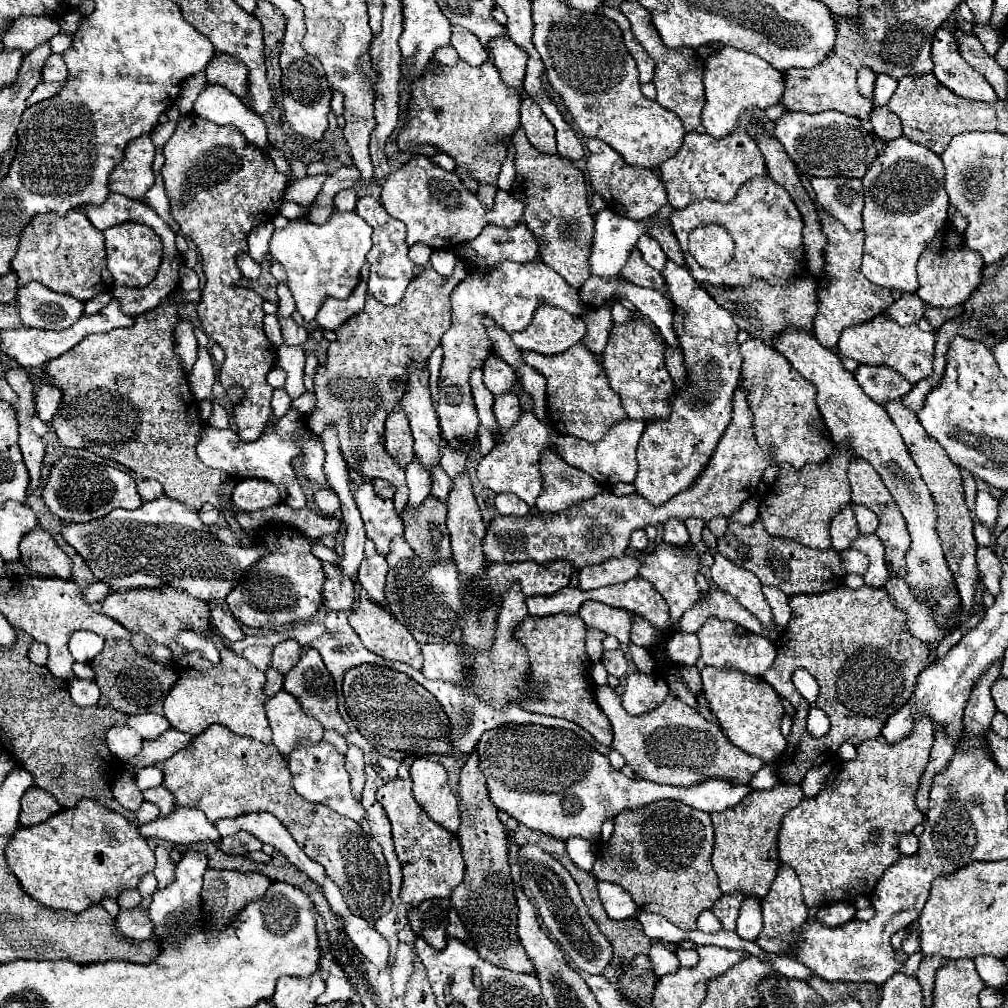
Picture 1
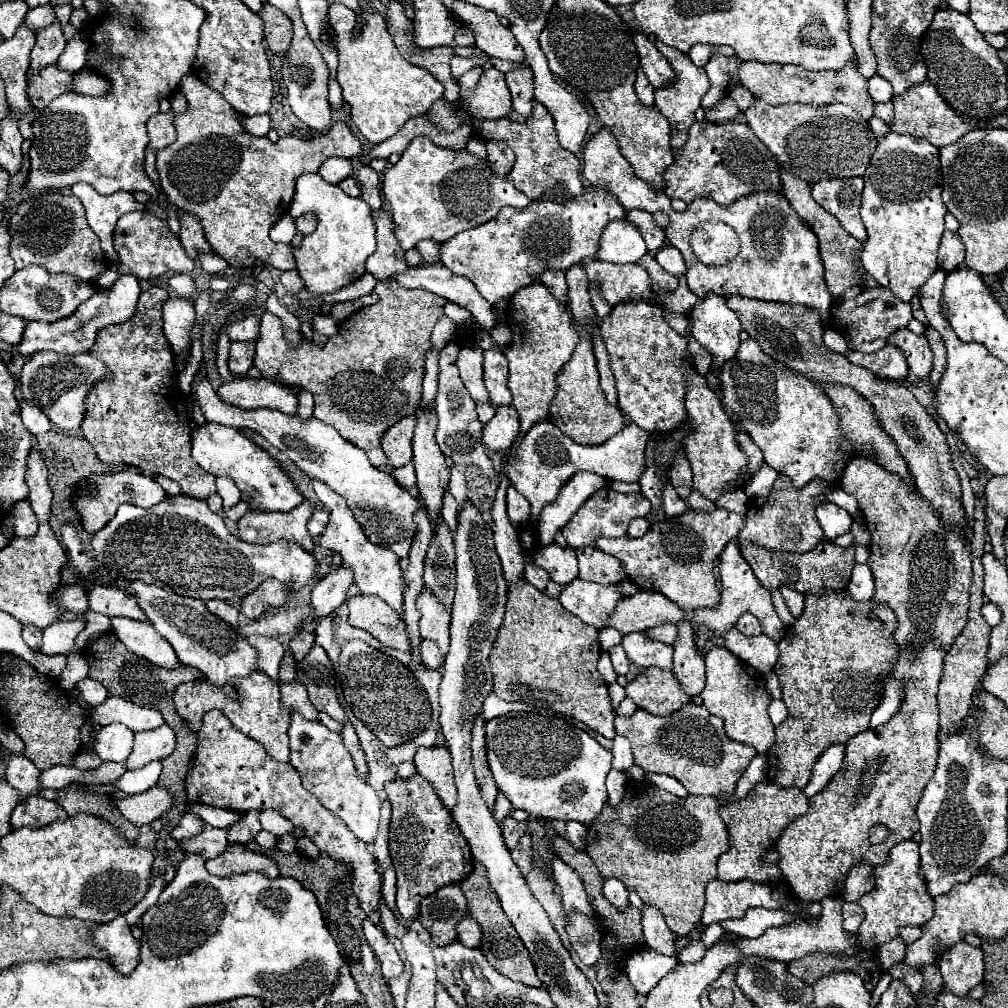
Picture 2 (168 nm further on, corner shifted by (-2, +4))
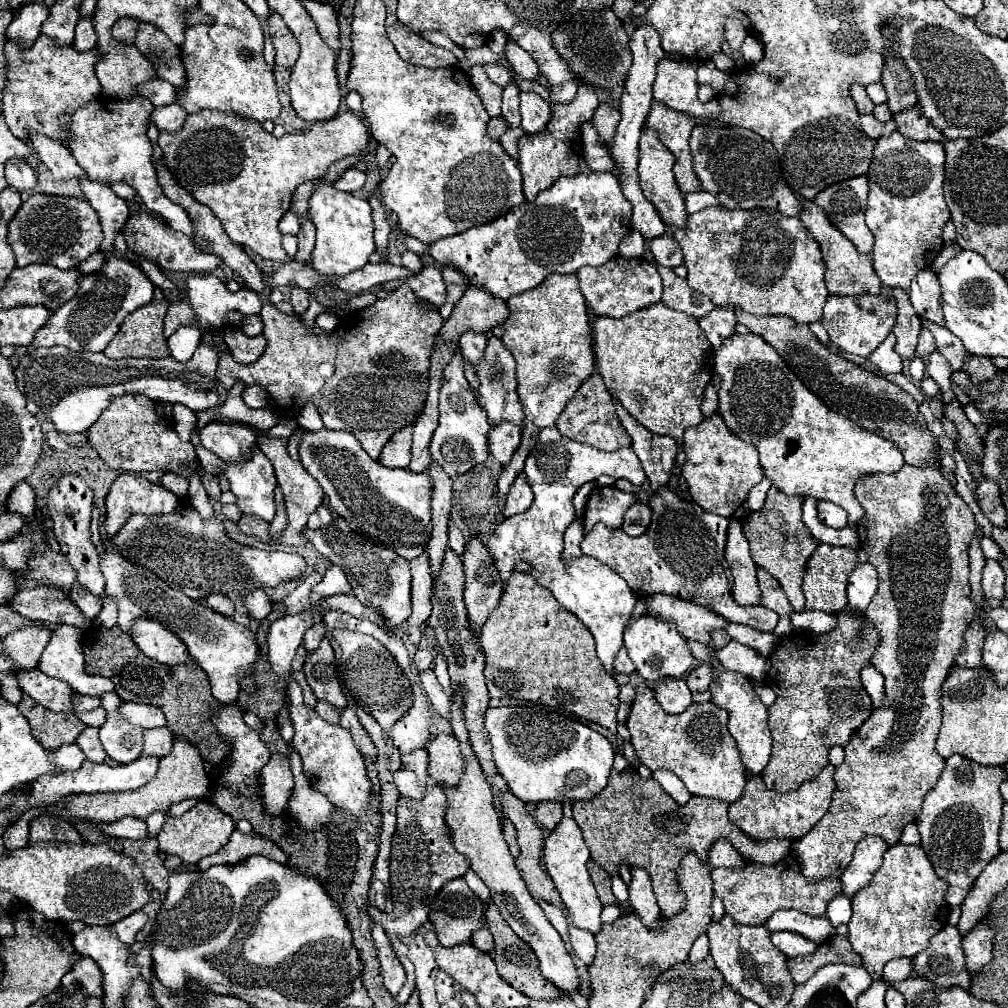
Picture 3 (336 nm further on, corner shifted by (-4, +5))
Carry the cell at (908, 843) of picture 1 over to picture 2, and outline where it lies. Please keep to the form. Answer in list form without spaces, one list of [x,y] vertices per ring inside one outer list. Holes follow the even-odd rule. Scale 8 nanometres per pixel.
[[[913,839],[897,843],[887,861],[875,867],[875,887],[857,903],[865,911],[865,919],[857,929],[857,937],[859,945],[869,951],[875,951],[879,945],[897,939],[901,927],[921,927],[933,917],[933,897],[927,893],[925,879],[919,873],[919,845]]]

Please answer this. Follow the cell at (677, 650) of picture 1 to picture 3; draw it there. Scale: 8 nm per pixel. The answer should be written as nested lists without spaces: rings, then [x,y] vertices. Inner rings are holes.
[[[641,616],[633,626],[625,630],[625,648],[629,652],[629,658],[637,666],[637,672],[651,684],[665,678],[683,678],[693,666],[693,656],[685,646],[685,638],[677,634],[671,624],[655,622],[655,618],[651,616]]]

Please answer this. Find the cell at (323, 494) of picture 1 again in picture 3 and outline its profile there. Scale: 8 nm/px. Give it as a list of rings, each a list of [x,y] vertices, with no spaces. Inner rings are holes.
[[[337,516],[327,528],[323,528],[323,534],[316,534],[316,531],[306,528],[305,536],[319,554],[323,554],[327,560],[343,568],[361,604],[371,608],[381,608],[391,628],[407,620],[407,616],[411,614],[411,598],[409,598],[411,574],[409,574],[409,562],[405,558],[353,534],[347,520],[341,516]]]

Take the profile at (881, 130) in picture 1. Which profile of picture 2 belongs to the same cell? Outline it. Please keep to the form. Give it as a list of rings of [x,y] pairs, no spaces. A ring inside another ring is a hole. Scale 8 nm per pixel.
[[[887,101],[887,103],[877,103],[875,105],[875,117],[883,119],[887,125],[891,125],[893,121],[893,103]]]

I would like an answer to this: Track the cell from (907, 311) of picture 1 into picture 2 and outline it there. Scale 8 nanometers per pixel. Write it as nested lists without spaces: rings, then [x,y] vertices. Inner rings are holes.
[[[883,287],[863,289],[859,295],[847,297],[841,303],[833,301],[829,313],[831,313],[831,327],[847,341],[851,351],[861,353],[879,351],[881,347],[885,347],[889,335],[893,335],[901,327],[907,327],[907,323],[913,319],[909,303],[899,301],[889,289]]]

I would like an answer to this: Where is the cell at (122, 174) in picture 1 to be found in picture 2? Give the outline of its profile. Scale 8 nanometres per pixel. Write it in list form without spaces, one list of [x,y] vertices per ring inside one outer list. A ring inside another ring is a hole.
[[[155,113],[149,121],[147,121],[147,131],[151,137],[149,147],[159,151],[167,145],[171,145],[175,141],[175,127],[173,127],[173,117],[175,113]]]

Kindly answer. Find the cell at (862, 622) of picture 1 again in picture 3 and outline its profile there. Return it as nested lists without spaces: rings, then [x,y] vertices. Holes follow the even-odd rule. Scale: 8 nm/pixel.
[[[837,612],[833,616],[837,618],[837,626],[831,632],[793,632],[783,636],[769,656],[771,670],[767,684],[777,694],[777,700],[769,708],[773,752],[761,778],[767,788],[777,792],[797,790],[803,782],[815,780],[829,764],[829,748],[835,744],[845,746],[849,736],[873,712],[871,698],[861,686],[861,670],[871,664],[881,638],[863,614]]]

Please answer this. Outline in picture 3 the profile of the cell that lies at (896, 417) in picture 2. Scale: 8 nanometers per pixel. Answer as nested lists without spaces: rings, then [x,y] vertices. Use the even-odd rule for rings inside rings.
[[[735,308],[735,316],[739,324],[745,324],[753,334],[771,344],[785,360],[785,364],[793,370],[793,374],[811,392],[825,400],[831,410],[843,414],[861,428],[867,428],[869,432],[893,442],[901,450],[907,464],[917,468],[937,464],[941,468],[939,442],[931,434],[931,430],[927,430],[927,422],[919,414],[919,404],[903,388],[831,352],[817,340],[809,324],[797,324],[797,320],[793,320],[791,316],[753,316],[743,308]]]

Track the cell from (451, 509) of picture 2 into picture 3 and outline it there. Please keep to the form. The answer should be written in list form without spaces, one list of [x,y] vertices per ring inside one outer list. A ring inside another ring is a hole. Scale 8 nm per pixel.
[[[453,524],[449,526],[449,546],[461,556],[463,554],[463,550],[465,550],[465,538],[463,538],[463,534],[461,534],[461,530],[459,528],[455,528]]]

